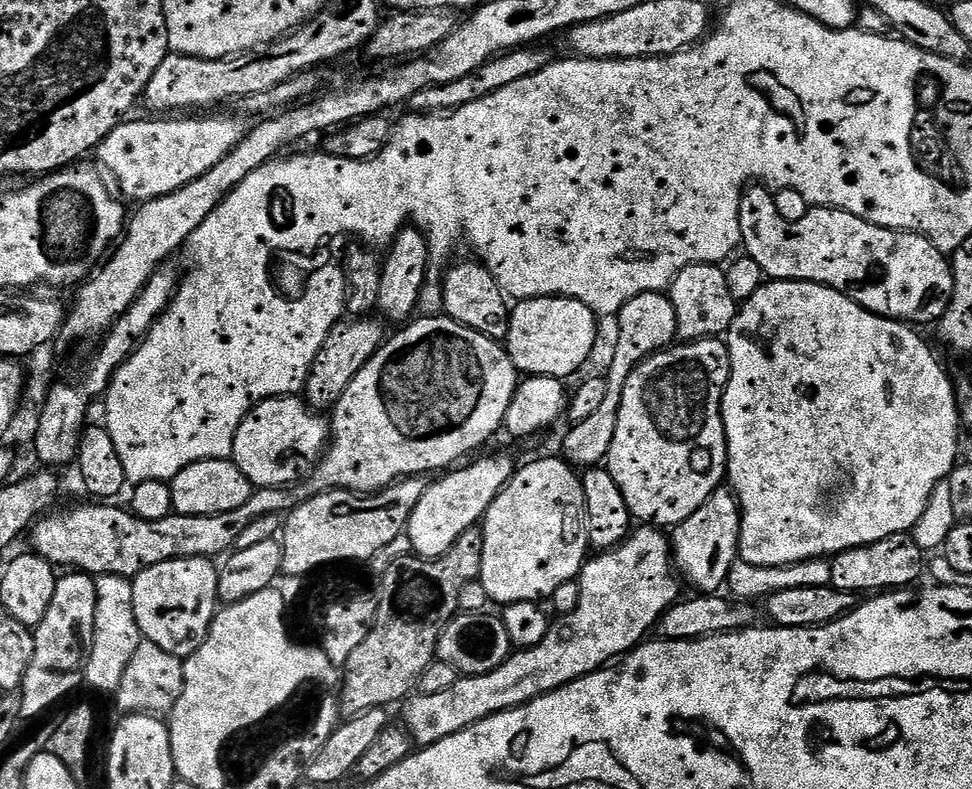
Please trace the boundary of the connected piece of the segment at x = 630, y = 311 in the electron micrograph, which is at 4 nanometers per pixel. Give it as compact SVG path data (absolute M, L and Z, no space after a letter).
M643 292L642 295L634 297L618 313L616 322L618 322L616 348L610 368L605 375L606 399L597 413L586 418L584 423L573 425L564 438L563 459L576 468L595 467L607 459L610 443L614 440L614 433L617 430L618 410L621 408L625 382L641 361L648 359L655 352L663 351L677 337L677 315L674 313L672 300L661 292Z

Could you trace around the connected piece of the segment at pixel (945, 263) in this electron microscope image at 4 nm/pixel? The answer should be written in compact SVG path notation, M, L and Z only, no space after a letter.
M749 186L741 191L738 222L743 251L762 266L769 281L805 280L811 284L825 284L827 288L858 301L866 310L909 326L935 325L952 301L954 278L949 257L919 232L899 232L896 228L874 226L849 212L819 206L813 207L806 218L798 222L786 222L786 218L778 214L775 195L764 186Z

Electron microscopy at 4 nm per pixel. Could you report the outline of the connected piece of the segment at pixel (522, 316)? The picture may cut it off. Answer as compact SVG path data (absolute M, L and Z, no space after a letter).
M536 296L532 300L522 300L511 309L511 314L506 347L508 357L514 362L517 373L553 376L564 380L574 375L587 362L588 355L596 344L596 323L598 323L596 313L590 310L590 306L572 300L569 296Z

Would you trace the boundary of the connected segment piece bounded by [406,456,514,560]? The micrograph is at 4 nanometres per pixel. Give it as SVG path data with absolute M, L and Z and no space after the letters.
M484 456L481 460L475 460L468 462L473 464L465 463L460 466L465 468L457 467L441 475L436 478L441 480L425 487L418 506L414 506L414 514L408 519L406 529L406 535L412 539L412 552L415 555L433 560L446 554L450 546L458 542L460 535L483 521L484 515L490 510L500 491L512 481L514 463L512 464L510 457Z

